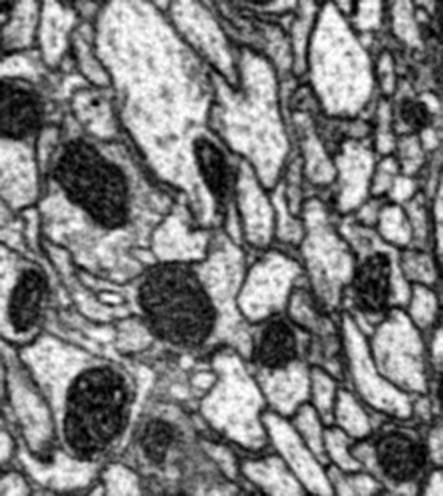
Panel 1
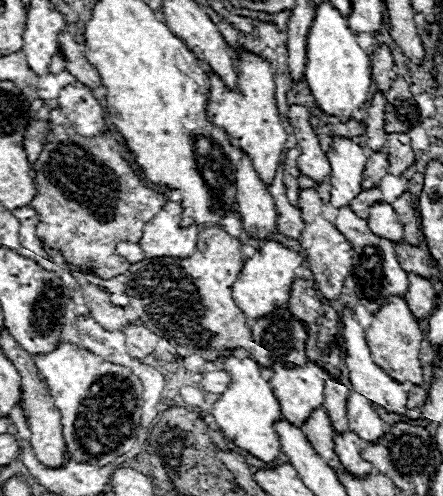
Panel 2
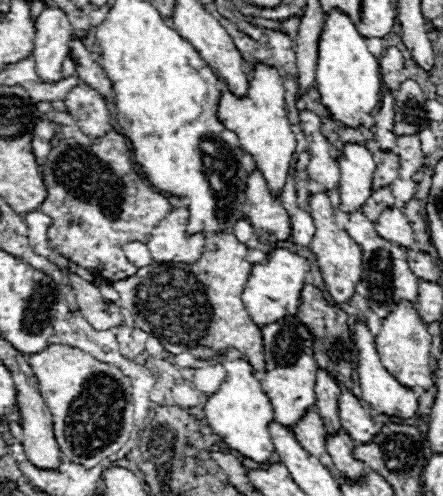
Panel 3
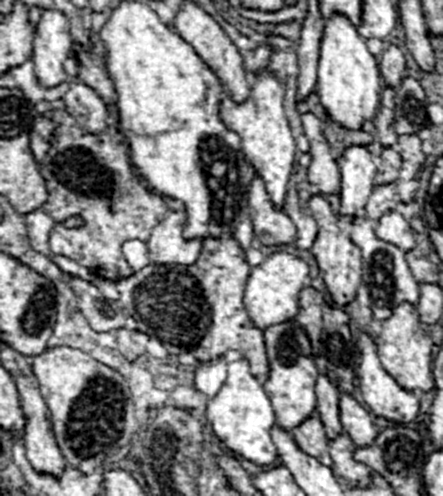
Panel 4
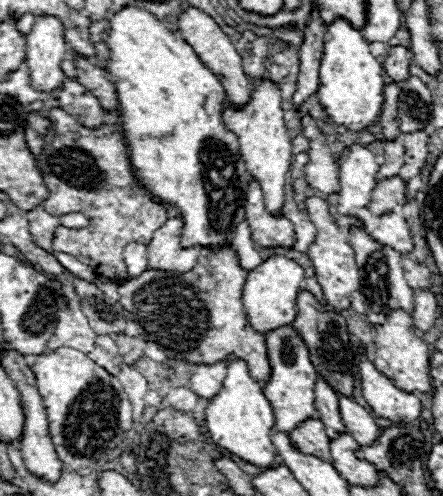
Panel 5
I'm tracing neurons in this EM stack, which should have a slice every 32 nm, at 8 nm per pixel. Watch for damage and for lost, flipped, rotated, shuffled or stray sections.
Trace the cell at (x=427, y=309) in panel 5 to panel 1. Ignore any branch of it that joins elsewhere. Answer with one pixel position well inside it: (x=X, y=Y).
(x=424, y=308)

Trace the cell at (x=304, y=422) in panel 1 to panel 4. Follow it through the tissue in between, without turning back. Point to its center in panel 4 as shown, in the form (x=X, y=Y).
(x=311, y=438)

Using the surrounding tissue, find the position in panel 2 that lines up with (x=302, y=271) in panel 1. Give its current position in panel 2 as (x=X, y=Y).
(x=303, y=259)

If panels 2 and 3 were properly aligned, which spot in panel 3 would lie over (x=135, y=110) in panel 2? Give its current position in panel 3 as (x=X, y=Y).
(x=144, y=113)

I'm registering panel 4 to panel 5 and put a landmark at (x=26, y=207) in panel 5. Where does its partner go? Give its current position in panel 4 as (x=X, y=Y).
(x=25, y=211)

